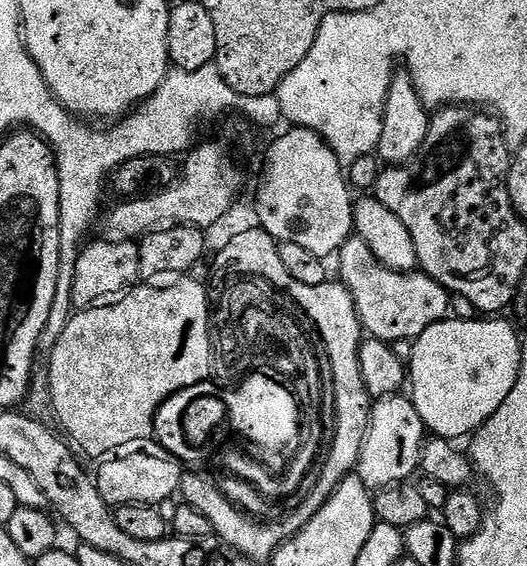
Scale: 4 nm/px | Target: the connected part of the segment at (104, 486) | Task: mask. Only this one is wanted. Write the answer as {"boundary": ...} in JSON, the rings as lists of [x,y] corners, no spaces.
{"boundary":[[[143,435],[139,441],[126,441],[124,447],[112,451],[114,460],[106,462],[96,472],[98,490],[111,507],[119,505],[159,506],[171,500],[181,490],[183,462],[172,456],[157,440]]]}

